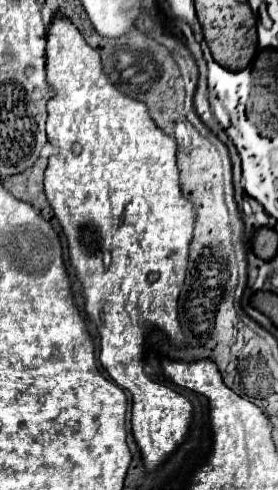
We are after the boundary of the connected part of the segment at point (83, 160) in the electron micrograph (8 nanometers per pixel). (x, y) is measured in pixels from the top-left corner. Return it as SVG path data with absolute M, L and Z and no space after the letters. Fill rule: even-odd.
M55 17L49 23L47 79L55 89L55 97L47 103L47 137L55 153L45 169L45 195L67 235L71 265L83 283L85 311L89 315L101 313L99 361L119 387L133 393L133 437L141 449L143 465L151 473L187 439L193 421L193 405L185 395L145 375L143 345L153 329L167 333L177 345L185 345L177 317L177 299L185 283L197 211L179 187L175 137L155 125L145 103L127 97L115 87L103 71L99 53L85 43L69 17ZM105 249L111 253L111 267L107 269L101 259Z

